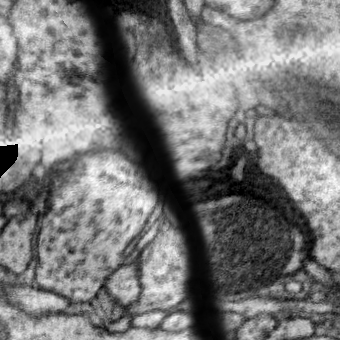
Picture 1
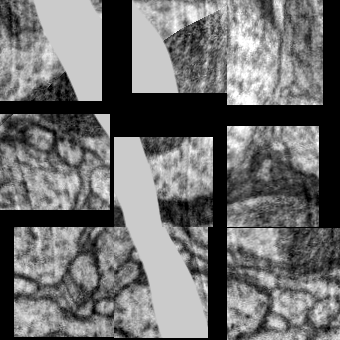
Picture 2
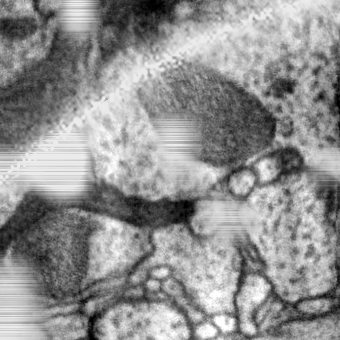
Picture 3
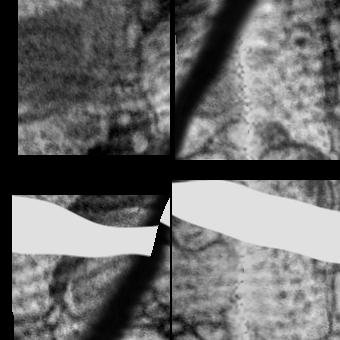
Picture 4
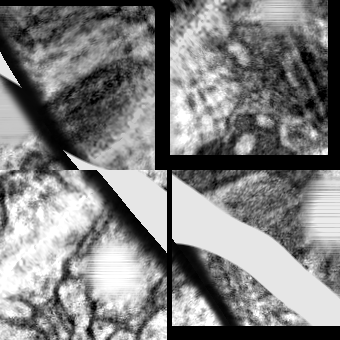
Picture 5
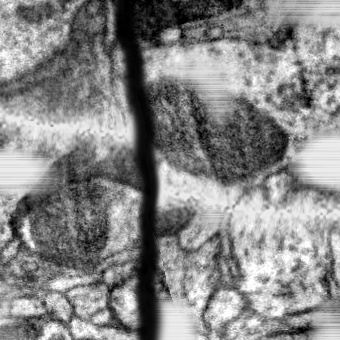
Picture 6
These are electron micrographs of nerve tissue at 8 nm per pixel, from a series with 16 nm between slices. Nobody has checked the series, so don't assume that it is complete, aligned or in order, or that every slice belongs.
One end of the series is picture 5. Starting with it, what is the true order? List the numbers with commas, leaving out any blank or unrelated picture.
5, 4, 3, 6, 2, 1

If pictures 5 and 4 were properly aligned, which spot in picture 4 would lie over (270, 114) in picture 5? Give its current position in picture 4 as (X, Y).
(116, 110)

